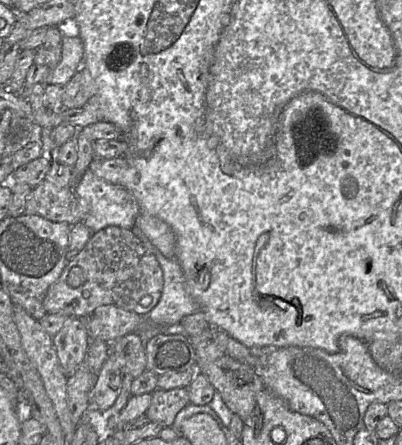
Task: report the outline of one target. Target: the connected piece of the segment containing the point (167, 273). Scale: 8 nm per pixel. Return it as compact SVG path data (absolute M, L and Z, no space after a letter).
M155 247L156 259L163 272L163 289L157 305L146 316L151 325L173 325L200 310L188 293L185 276L176 259L168 259Z

